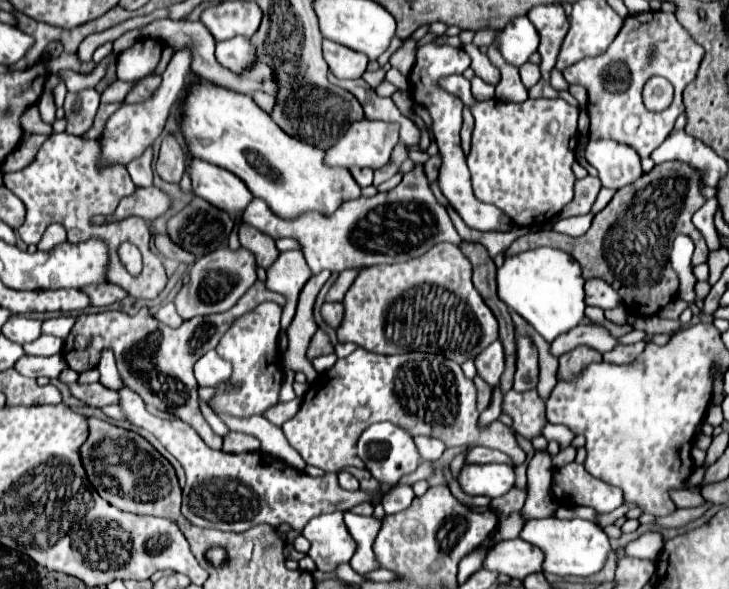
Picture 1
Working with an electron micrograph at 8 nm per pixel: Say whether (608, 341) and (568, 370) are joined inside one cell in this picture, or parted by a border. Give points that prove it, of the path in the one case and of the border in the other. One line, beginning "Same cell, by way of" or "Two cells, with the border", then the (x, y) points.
Two cells, with the border (558, 358), (580, 346), (592, 347), (602, 354)

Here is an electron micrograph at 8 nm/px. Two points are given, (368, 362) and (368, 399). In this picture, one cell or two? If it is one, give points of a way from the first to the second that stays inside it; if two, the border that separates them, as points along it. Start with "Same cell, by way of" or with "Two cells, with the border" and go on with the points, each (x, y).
Same cell, by way of (369, 383)

